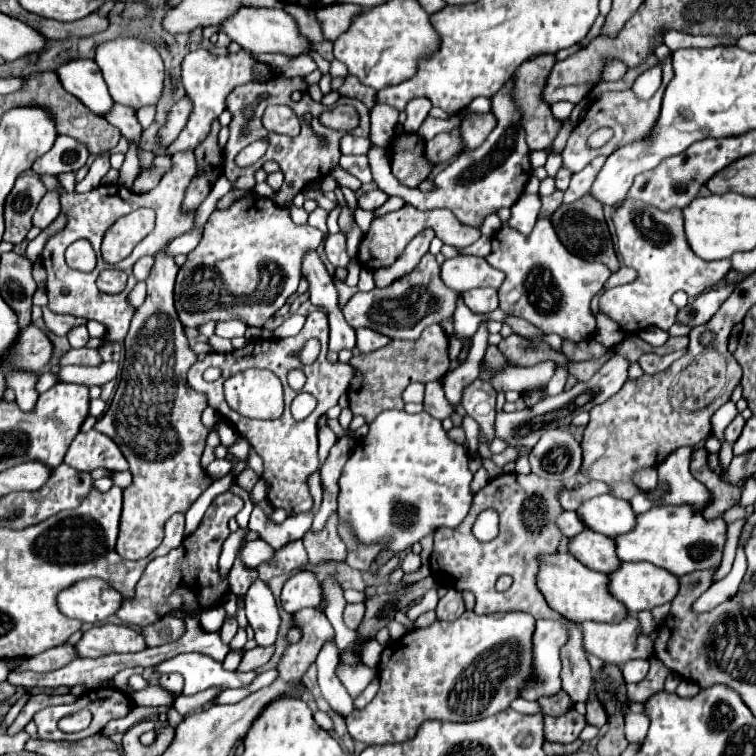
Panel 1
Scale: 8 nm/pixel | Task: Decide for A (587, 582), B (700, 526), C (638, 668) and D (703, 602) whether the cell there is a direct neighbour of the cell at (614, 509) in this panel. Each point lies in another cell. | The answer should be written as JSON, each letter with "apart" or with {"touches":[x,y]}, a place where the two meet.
{"A":"apart","B":{"touches":[629,531]},"C":"apart","D":"apart"}

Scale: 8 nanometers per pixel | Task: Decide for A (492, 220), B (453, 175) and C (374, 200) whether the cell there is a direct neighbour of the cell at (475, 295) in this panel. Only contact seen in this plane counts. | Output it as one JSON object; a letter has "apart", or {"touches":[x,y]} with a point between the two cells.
{"A":"apart","B":"apart","C":"apart"}

